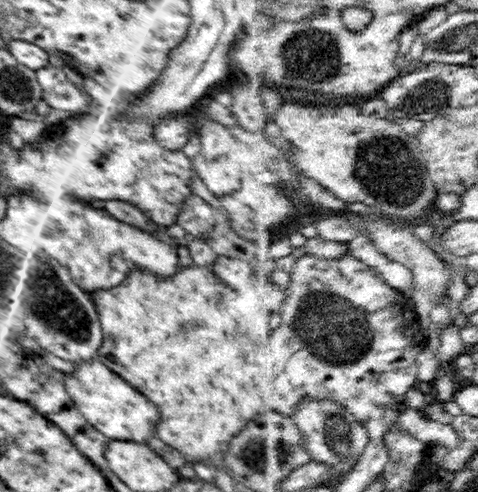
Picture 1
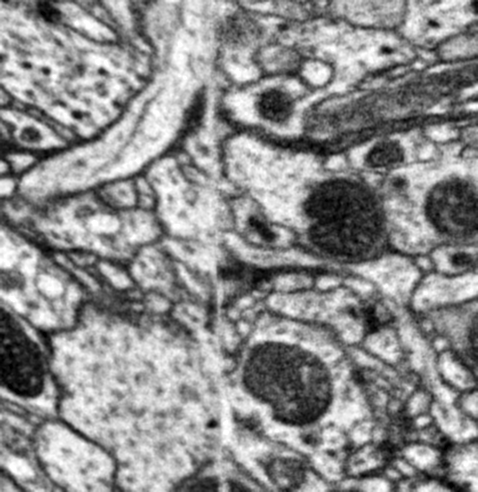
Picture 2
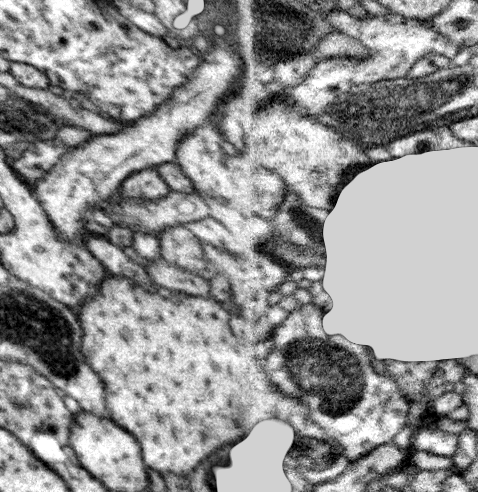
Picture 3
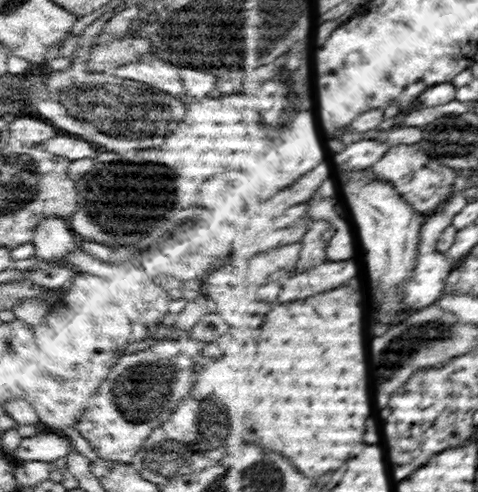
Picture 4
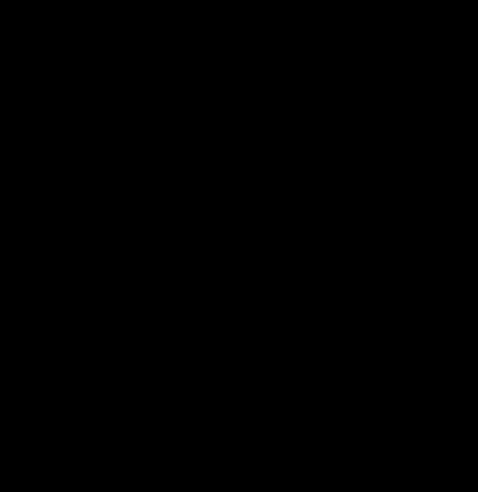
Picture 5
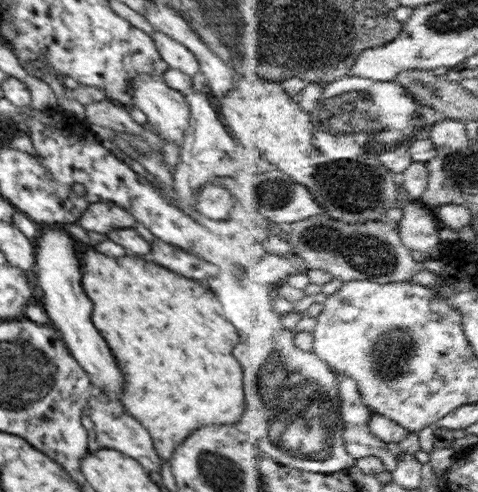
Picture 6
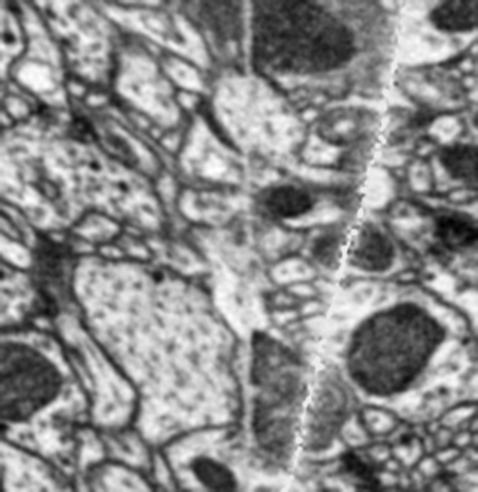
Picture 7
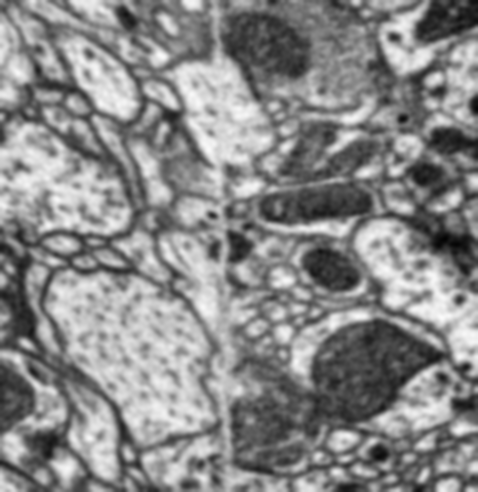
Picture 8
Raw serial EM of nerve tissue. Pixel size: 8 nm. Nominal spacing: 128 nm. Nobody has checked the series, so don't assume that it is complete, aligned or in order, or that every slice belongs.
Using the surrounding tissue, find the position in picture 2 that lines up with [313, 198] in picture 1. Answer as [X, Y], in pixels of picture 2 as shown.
[269, 251]

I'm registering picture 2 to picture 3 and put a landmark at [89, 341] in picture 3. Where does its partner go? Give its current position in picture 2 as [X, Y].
[58, 360]

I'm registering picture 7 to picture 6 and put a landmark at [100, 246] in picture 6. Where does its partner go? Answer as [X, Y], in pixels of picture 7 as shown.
[98, 252]

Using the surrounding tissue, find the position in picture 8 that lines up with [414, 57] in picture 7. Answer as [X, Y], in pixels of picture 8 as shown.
[383, 77]

